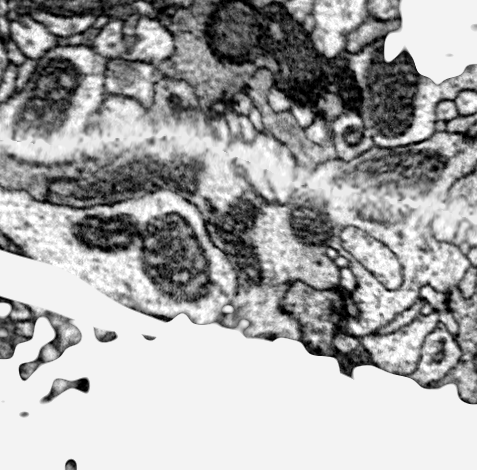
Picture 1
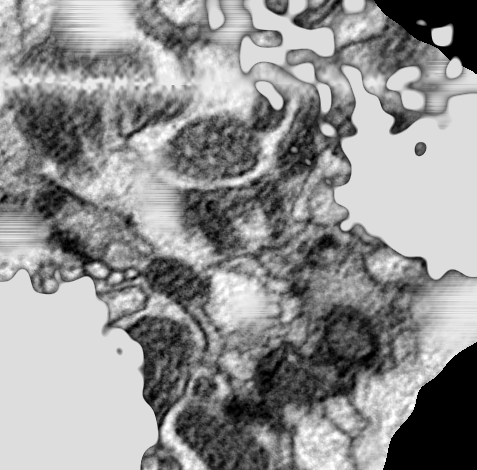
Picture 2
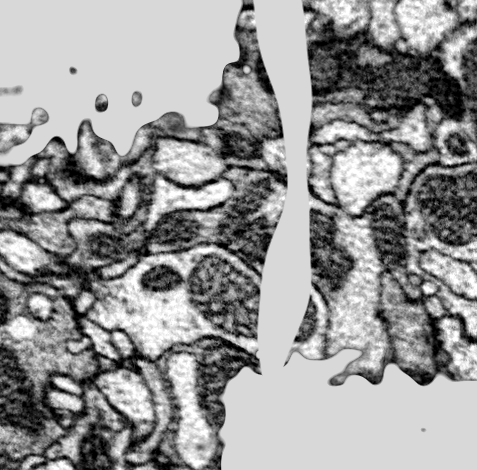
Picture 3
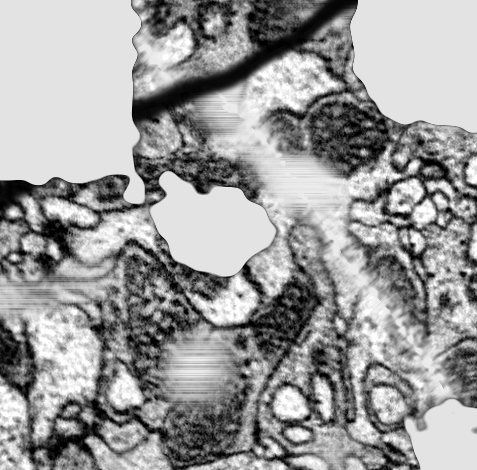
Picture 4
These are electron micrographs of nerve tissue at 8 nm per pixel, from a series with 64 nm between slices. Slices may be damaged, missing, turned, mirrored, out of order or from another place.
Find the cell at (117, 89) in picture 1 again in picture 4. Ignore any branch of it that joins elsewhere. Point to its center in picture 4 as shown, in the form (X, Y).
(150, 88)

